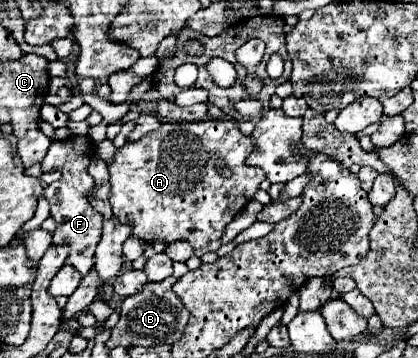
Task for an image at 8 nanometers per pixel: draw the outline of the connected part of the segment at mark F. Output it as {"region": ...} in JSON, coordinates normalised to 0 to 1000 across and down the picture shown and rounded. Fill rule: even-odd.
{"region":[[[172,383],[158,394],[129,394],[100,450],[100,472],[144,472],[148,500],[115,517],[105,528],[110,556],[124,573],[124,612],[139,623],[129,645],[129,679],[163,679],[167,684],[167,718],[163,735],[191,757],[191,768],[206,768],[225,746],[225,696],[239,673],[244,645],[244,601],[201,556],[201,534],[225,522],[220,494],[211,489],[211,450],[220,433],[220,394],[211,383]]]}

